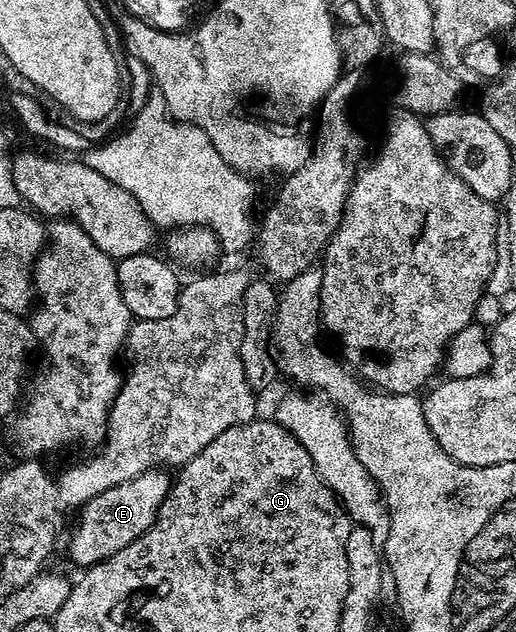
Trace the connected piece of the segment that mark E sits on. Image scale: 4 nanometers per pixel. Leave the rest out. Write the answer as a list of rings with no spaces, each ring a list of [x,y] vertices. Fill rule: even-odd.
[[[163,468],[152,469],[138,475],[138,479],[110,487],[110,491],[102,491],[102,495],[94,495],[94,499],[83,505],[78,513],[80,522],[68,545],[73,563],[79,567],[97,565],[110,559],[110,555],[118,555],[118,551],[130,547],[130,543],[138,540],[159,517],[160,509],[174,484],[173,478],[168,478],[164,473],[167,472]]]

